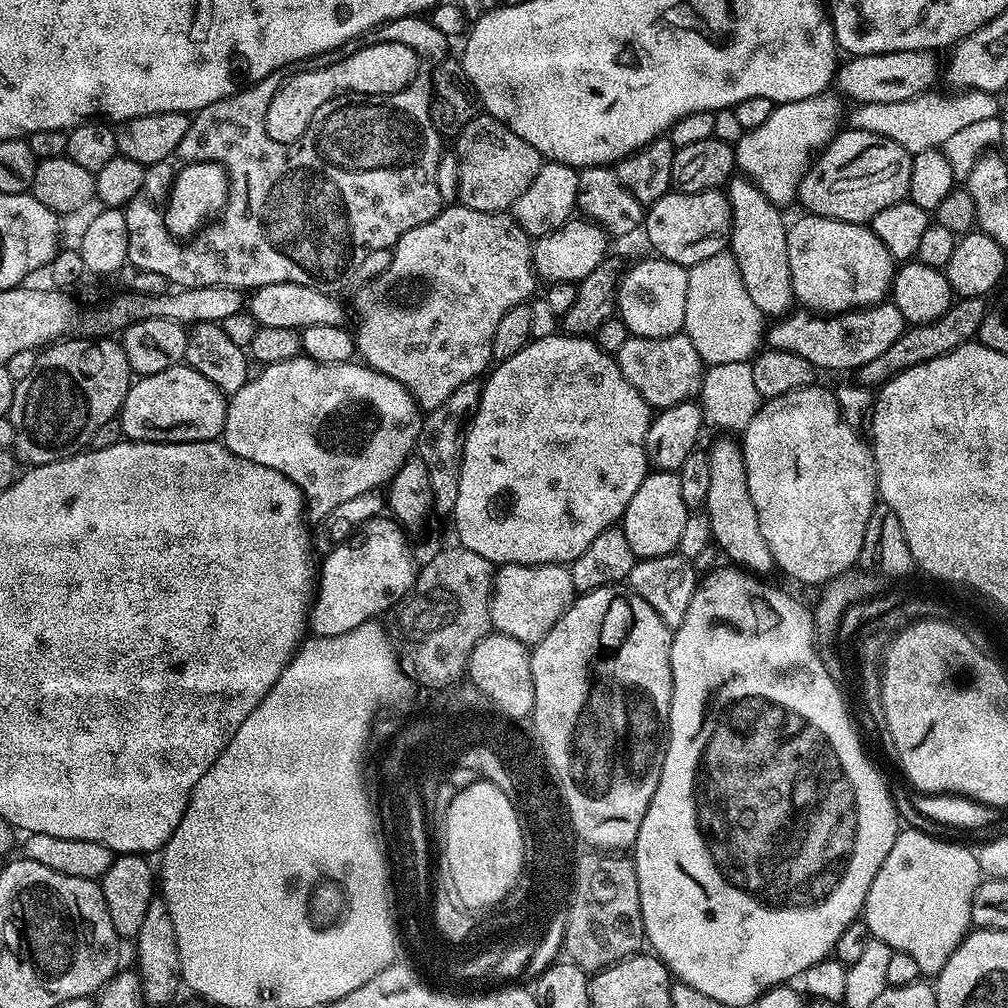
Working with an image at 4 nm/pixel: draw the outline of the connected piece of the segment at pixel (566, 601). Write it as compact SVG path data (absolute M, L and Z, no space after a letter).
M563 564L499 565L495 569L492 582L490 618L492 619L493 629L504 636L518 638L518 642L535 646L542 638L546 638L546 634L550 634L554 622L558 622L558 618L562 618L562 614L566 614L566 610L572 605L572 601L576 599L577 595L576 587L572 581L572 573Z

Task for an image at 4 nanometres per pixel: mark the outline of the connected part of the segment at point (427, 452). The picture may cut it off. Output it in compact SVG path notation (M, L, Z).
M479 379L466 382L442 402L442 406L431 409L420 421L420 437L416 440L415 451L426 462L426 470L430 470L430 490L432 491L432 506L437 513L451 514L454 502L458 502L458 478L464 457L464 437L473 412L480 404Z

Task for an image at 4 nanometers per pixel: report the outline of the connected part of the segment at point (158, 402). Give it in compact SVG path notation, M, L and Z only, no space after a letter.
M172 362L168 369L161 373L141 376L133 383L126 394L126 402L120 407L118 425L129 440L154 442L155 444L177 444L178 442L198 442L199 440L215 440L224 431L228 400L220 388L210 382L198 370L184 362Z

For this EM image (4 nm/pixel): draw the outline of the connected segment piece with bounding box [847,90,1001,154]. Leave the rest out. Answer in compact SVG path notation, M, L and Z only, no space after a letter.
M929 90L912 98L906 98L900 102L870 102L869 104L857 103L852 109L853 112L848 116L847 127L857 128L870 134L882 134L882 138L890 138L890 142L898 142L908 152L913 154L931 148L943 149L944 144L958 130L965 129L966 126L973 125L981 120L994 119L1001 115L1000 98L991 92L984 91L965 91L963 94L948 94L952 96L939 96L936 90Z

